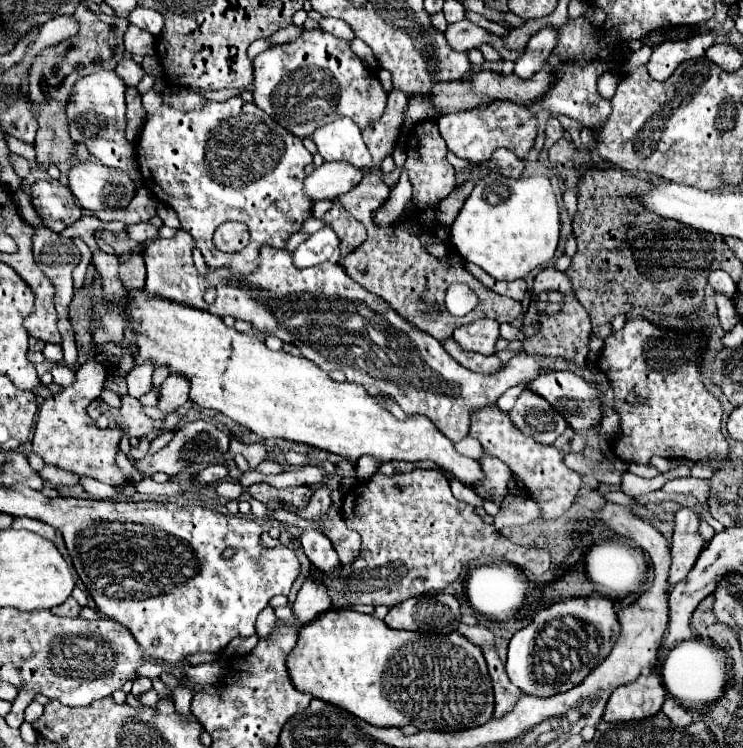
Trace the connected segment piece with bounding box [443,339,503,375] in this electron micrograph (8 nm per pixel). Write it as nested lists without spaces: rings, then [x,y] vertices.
[[[445,339],[443,347],[447,349],[449,355],[453,355],[457,359],[457,363],[461,363],[463,367],[475,371],[475,373],[483,373],[483,375],[493,375],[495,371],[499,371],[499,367],[503,367],[503,361],[497,355],[481,355],[481,353],[471,353],[459,347],[459,343],[455,343],[455,339]]]

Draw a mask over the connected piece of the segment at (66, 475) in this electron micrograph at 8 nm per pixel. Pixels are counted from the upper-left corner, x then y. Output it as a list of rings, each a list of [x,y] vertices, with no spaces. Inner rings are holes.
[[[45,465],[45,469],[39,473],[41,479],[49,481],[51,485],[55,487],[61,487],[61,485],[67,485],[67,487],[73,487],[79,483],[79,475],[71,473],[71,471],[63,471],[59,467],[51,467],[51,465]]]

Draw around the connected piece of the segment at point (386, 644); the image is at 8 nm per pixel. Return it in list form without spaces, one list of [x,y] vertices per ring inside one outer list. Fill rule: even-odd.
[[[331,609],[299,629],[297,645],[287,657],[287,671],[295,689],[379,727],[415,725],[417,729],[431,731],[463,731],[479,727],[493,717],[493,687],[483,651],[461,633],[423,635],[397,631],[375,615],[363,615],[353,609]]]

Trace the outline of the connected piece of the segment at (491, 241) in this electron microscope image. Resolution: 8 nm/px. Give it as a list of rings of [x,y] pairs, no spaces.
[[[491,173],[483,177],[465,199],[451,225],[449,241],[461,257],[479,265],[491,277],[515,281],[553,259],[559,231],[559,205],[549,177],[537,173],[527,179],[509,179]]]

